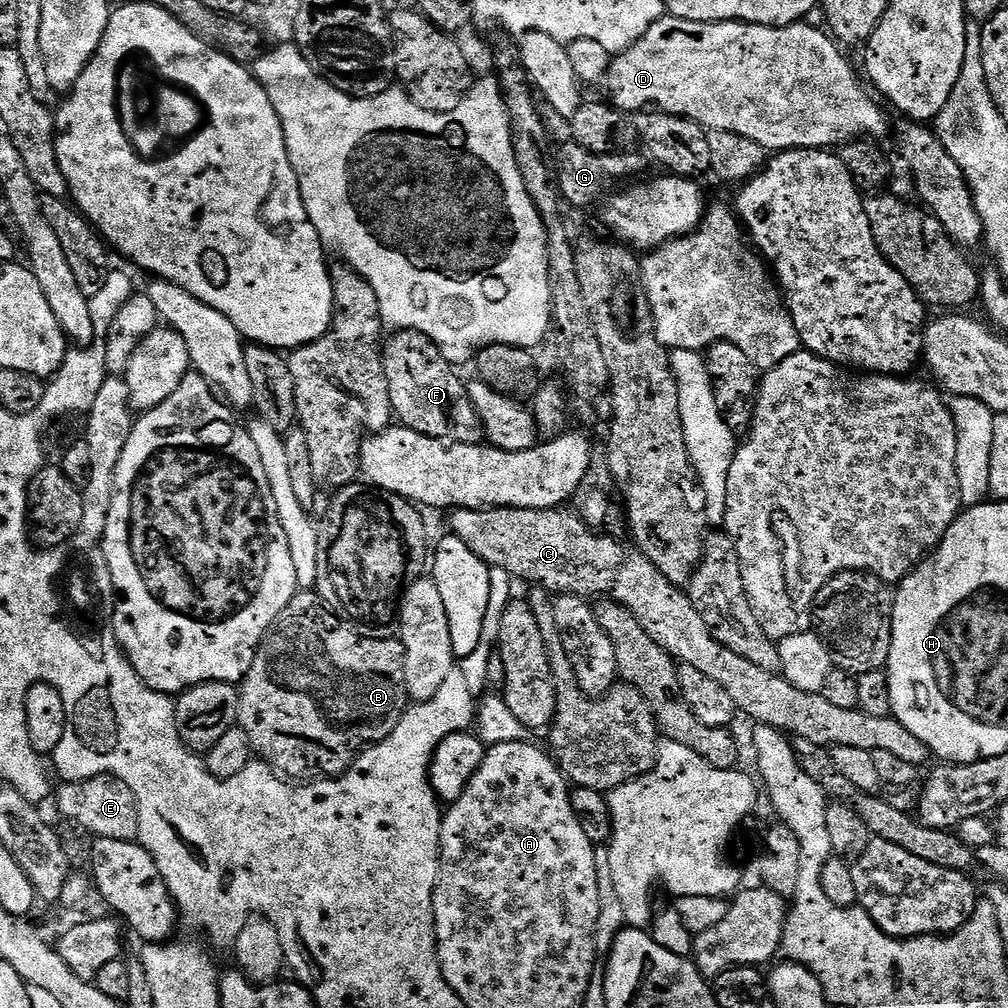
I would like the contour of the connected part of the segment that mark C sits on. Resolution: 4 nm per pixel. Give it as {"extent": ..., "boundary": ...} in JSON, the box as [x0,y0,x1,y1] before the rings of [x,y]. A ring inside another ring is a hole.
{"extent":[451,507,930,766],"boundary":[[[567,507],[558,508],[458,508],[451,513],[452,528],[451,535],[462,540],[478,556],[485,561],[488,567],[501,568],[506,570],[517,581],[525,580],[528,586],[543,588],[549,594],[566,594],[583,598],[596,596],[613,600],[615,604],[620,604],[634,618],[638,618],[638,626],[666,650],[666,654],[673,660],[686,666],[694,666],[706,678],[718,682],[726,694],[730,694],[730,702],[734,702],[737,713],[749,716],[757,725],[776,728],[777,731],[787,734],[792,738],[806,738],[806,742],[814,742],[818,746],[826,749],[836,747],[854,747],[855,749],[873,752],[874,750],[887,750],[894,754],[894,758],[902,758],[902,762],[910,762],[917,766],[923,766],[930,760],[930,753],[927,746],[902,722],[898,722],[896,717],[888,715],[886,717],[874,717],[860,711],[859,707],[843,709],[834,706],[833,703],[826,702],[826,698],[819,692],[807,692],[798,690],[797,686],[792,686],[784,675],[779,671],[771,672],[762,670],[762,666],[754,666],[754,662],[746,662],[742,654],[734,654],[726,646],[714,638],[710,626],[702,622],[702,614],[694,610],[692,599],[688,596],[683,587],[671,584],[646,558],[635,548],[627,543],[619,544],[617,537],[612,534],[601,534],[599,531],[590,530],[588,525],[580,519],[575,511]]]}

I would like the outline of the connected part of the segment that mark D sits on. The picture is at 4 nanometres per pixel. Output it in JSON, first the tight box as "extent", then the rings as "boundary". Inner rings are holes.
{"extent":[602,14,888,154],"boundary":[[[665,14],[661,20],[654,22],[654,26],[650,26],[650,30],[646,30],[643,38],[635,40],[626,51],[612,56],[612,64],[602,84],[603,87],[608,87],[608,92],[612,95],[610,97],[612,107],[620,109],[625,114],[635,114],[645,110],[674,114],[702,125],[705,130],[713,132],[726,130],[734,134],[742,134],[742,138],[750,138],[750,142],[758,142],[758,146],[762,146],[772,154],[788,152],[792,148],[832,150],[857,138],[880,138],[876,136],[882,135],[888,128],[888,120],[884,117],[883,110],[868,97],[869,89],[867,87],[864,89],[860,85],[855,70],[848,65],[847,58],[839,52],[841,49],[837,41],[827,31],[824,32],[811,28],[808,22],[787,24],[784,28],[771,28],[765,24],[744,24],[740,20],[721,20],[715,24],[707,24]]]}

